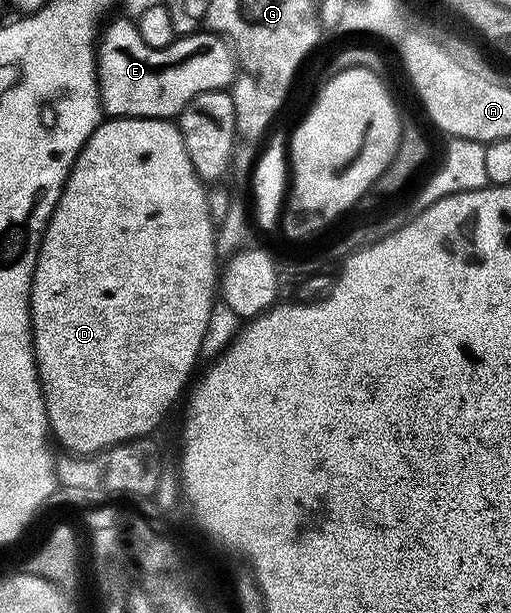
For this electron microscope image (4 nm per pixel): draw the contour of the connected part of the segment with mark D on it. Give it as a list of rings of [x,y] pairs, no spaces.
[[[112,118],[104,121],[85,144],[69,176],[65,192],[53,212],[51,223],[43,233],[31,289],[31,330],[35,334],[35,362],[39,365],[47,420],[51,423],[54,441],[58,445],[60,442],[66,453],[90,456],[112,450],[114,446],[146,439],[178,404],[183,389],[185,394],[192,385],[196,377],[195,365],[199,362],[199,353],[202,352],[203,345],[207,342],[207,333],[211,330],[211,313],[215,310],[215,300],[217,304],[217,283],[221,278],[221,262],[219,264],[215,259],[217,224],[209,212],[208,193],[208,187],[193,168],[193,160],[189,160],[189,148],[185,148],[183,133],[174,121]]]

